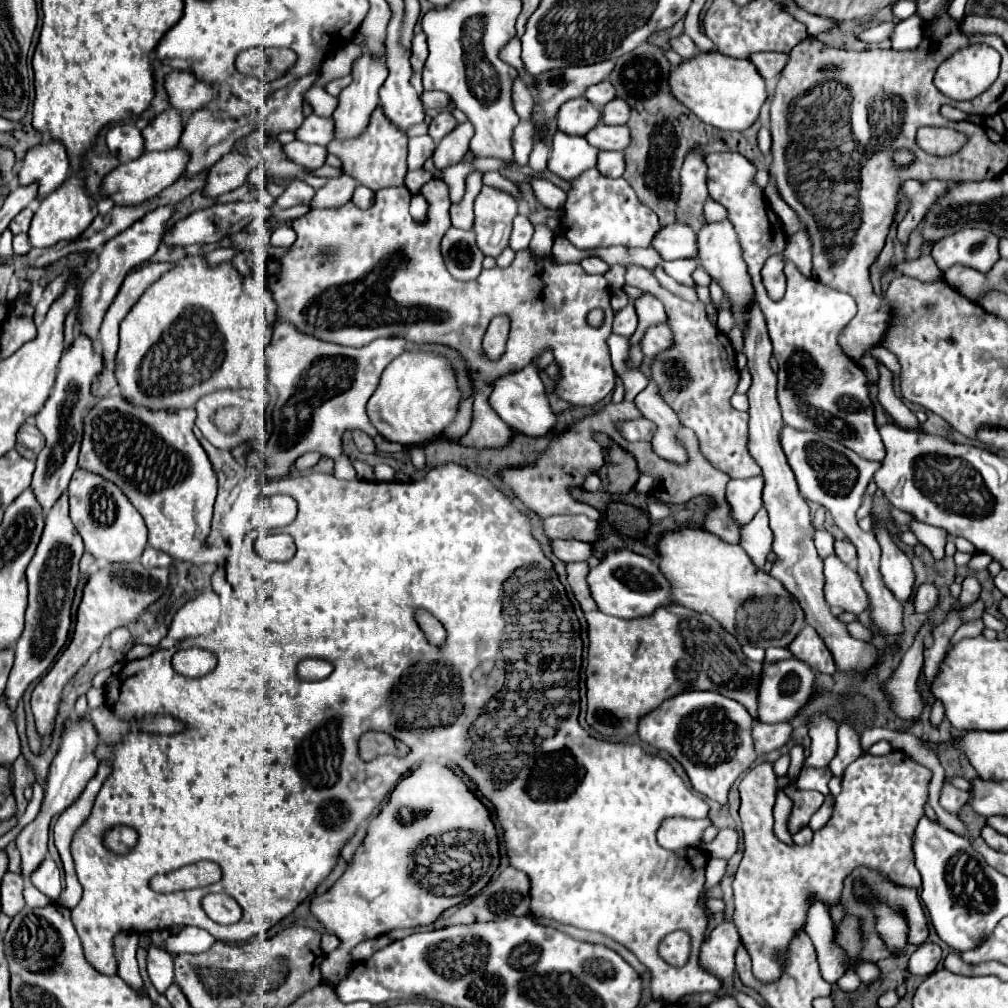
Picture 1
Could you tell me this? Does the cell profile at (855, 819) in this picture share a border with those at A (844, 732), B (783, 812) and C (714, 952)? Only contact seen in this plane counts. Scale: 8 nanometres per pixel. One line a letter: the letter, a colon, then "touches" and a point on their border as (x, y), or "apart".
A: touches (850, 763)
B: touches (773, 821)
C: touches (738, 931)

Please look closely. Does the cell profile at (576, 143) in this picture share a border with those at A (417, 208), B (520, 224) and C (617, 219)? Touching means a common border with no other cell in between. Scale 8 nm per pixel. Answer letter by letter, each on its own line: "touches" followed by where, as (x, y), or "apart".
A: apart
B: apart
C: touches (582, 173)

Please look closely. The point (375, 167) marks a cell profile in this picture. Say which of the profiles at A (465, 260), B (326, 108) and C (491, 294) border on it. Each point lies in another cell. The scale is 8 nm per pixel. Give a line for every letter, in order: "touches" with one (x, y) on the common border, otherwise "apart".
A: apart
B: apart
C: touches (389, 186)

